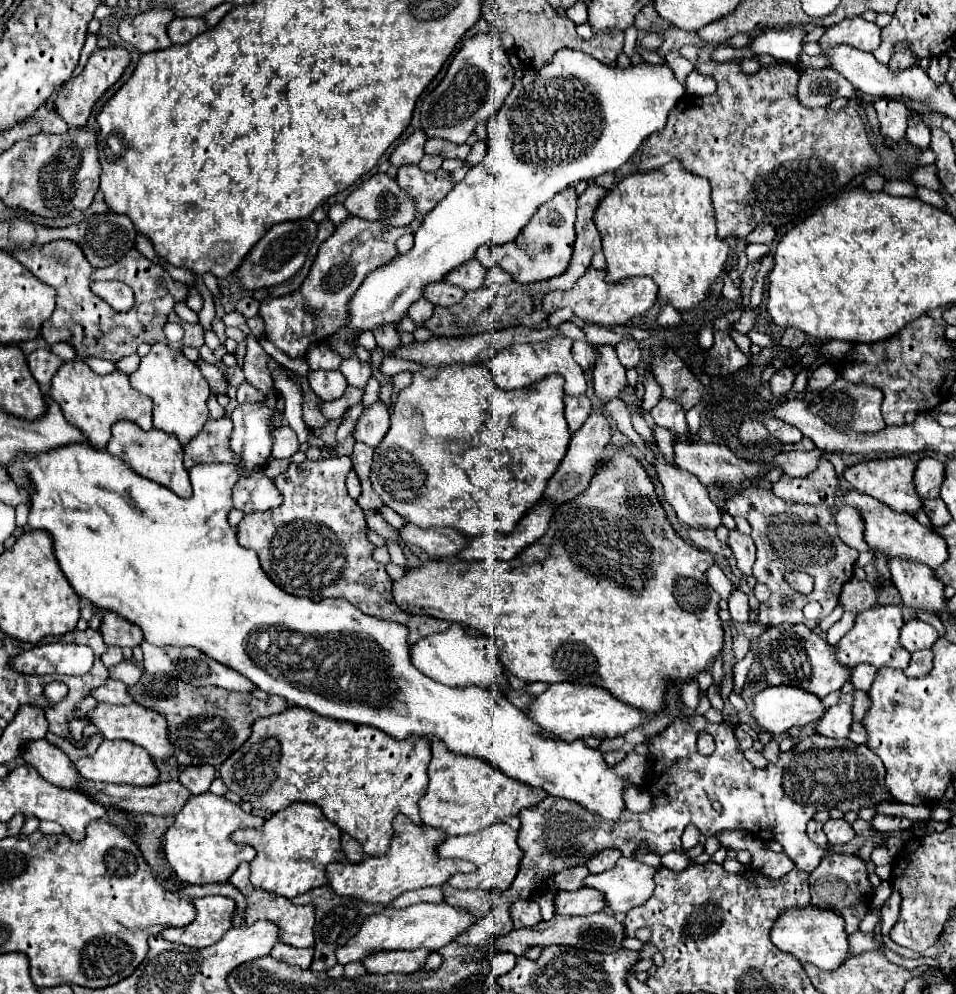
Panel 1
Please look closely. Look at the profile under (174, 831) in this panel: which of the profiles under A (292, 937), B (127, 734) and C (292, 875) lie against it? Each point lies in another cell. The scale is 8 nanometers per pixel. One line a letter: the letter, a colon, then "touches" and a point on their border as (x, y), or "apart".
A: touches (236, 868)
B: apart
C: touches (245, 844)

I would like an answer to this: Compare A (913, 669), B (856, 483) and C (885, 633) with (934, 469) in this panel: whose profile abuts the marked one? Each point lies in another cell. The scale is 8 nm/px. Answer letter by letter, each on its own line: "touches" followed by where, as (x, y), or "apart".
A: apart
B: touches (915, 483)
C: apart

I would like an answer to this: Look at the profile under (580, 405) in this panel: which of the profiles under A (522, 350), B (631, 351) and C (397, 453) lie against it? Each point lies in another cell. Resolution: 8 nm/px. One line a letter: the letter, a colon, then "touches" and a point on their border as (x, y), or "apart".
A: touches (575, 395)
B: apart
C: touches (564, 414)

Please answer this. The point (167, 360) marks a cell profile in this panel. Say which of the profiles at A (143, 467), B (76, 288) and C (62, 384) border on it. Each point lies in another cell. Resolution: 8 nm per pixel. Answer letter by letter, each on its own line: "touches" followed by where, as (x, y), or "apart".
A: touches (170, 433)
B: touches (168, 345)
C: touches (144, 395)

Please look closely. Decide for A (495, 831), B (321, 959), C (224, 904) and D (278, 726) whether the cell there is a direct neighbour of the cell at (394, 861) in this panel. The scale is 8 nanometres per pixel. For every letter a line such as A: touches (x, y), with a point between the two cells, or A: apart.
A: touches (455, 858)
B: touches (354, 897)
C: apart
D: touches (392, 833)

